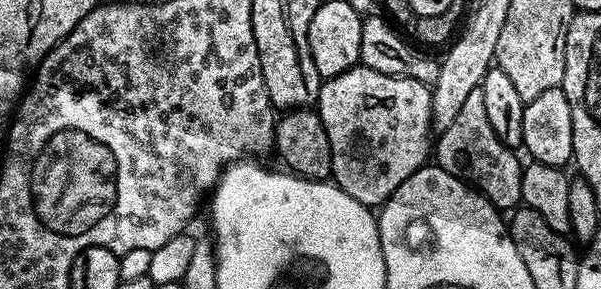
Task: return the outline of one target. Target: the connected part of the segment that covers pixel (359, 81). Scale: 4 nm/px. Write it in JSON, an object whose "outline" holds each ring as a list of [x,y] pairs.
{"outline":[[[356,65],[343,74],[323,81],[316,109],[328,132],[328,144],[332,144],[332,181],[352,200],[362,206],[381,207],[419,168],[427,165],[432,154],[432,104],[431,87],[415,78],[400,78],[397,74],[376,72],[364,65]]]}

